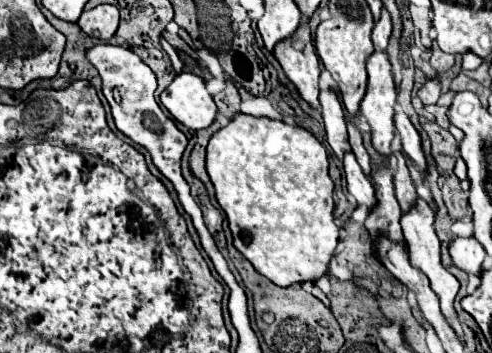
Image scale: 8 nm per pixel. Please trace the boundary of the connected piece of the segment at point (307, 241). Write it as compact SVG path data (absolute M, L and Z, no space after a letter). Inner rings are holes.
M236 114L206 146L206 170L216 188L216 200L228 216L236 250L278 286L314 282L328 274L328 262L338 244L340 228L334 222L334 184L328 176L326 148L302 126L272 118Z

